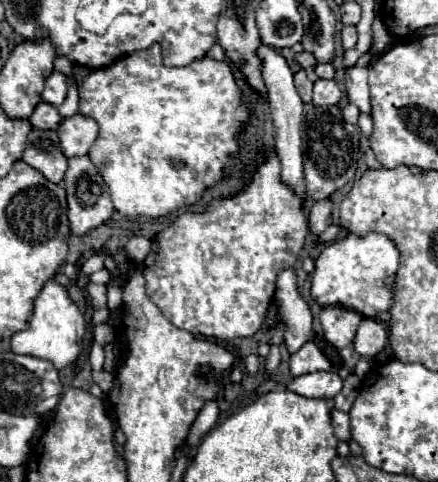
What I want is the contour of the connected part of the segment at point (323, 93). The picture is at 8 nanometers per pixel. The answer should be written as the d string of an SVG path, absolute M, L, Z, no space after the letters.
M318 80L314 84L314 104L316 106L334 106L342 98L342 90L334 80Z

